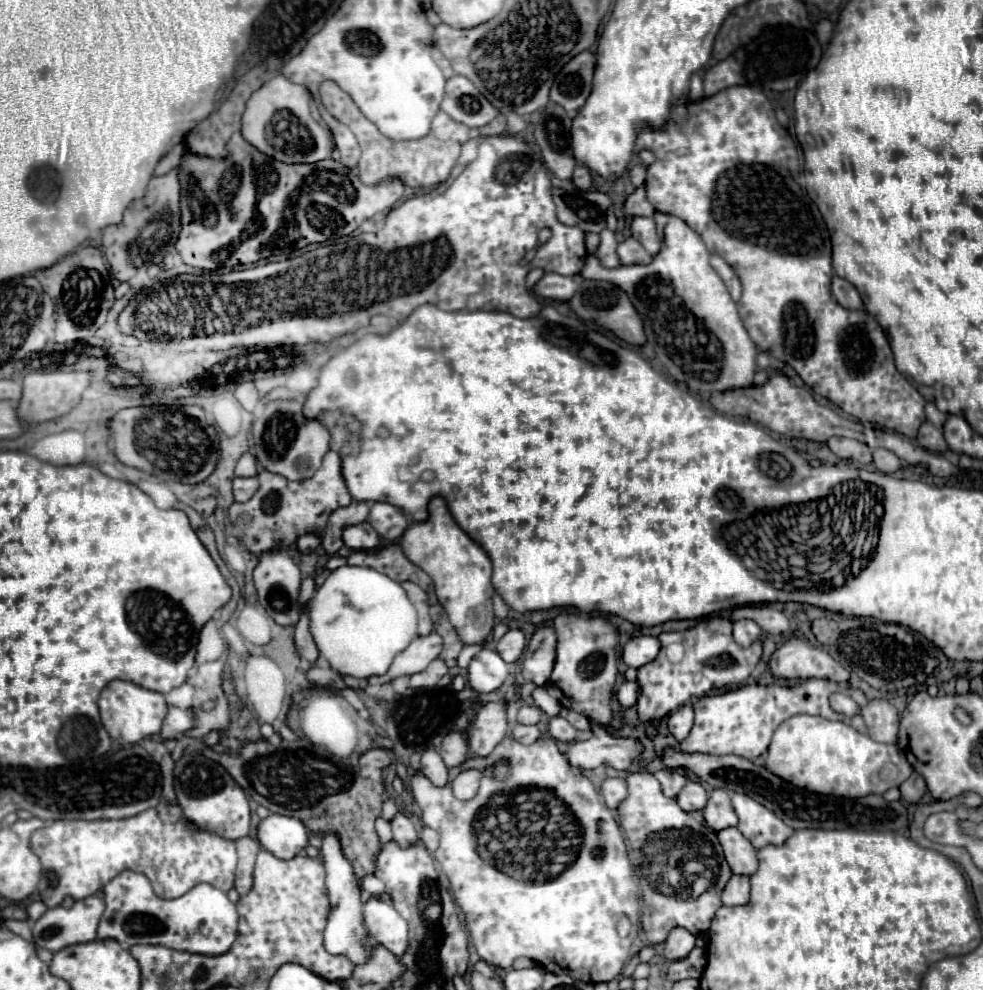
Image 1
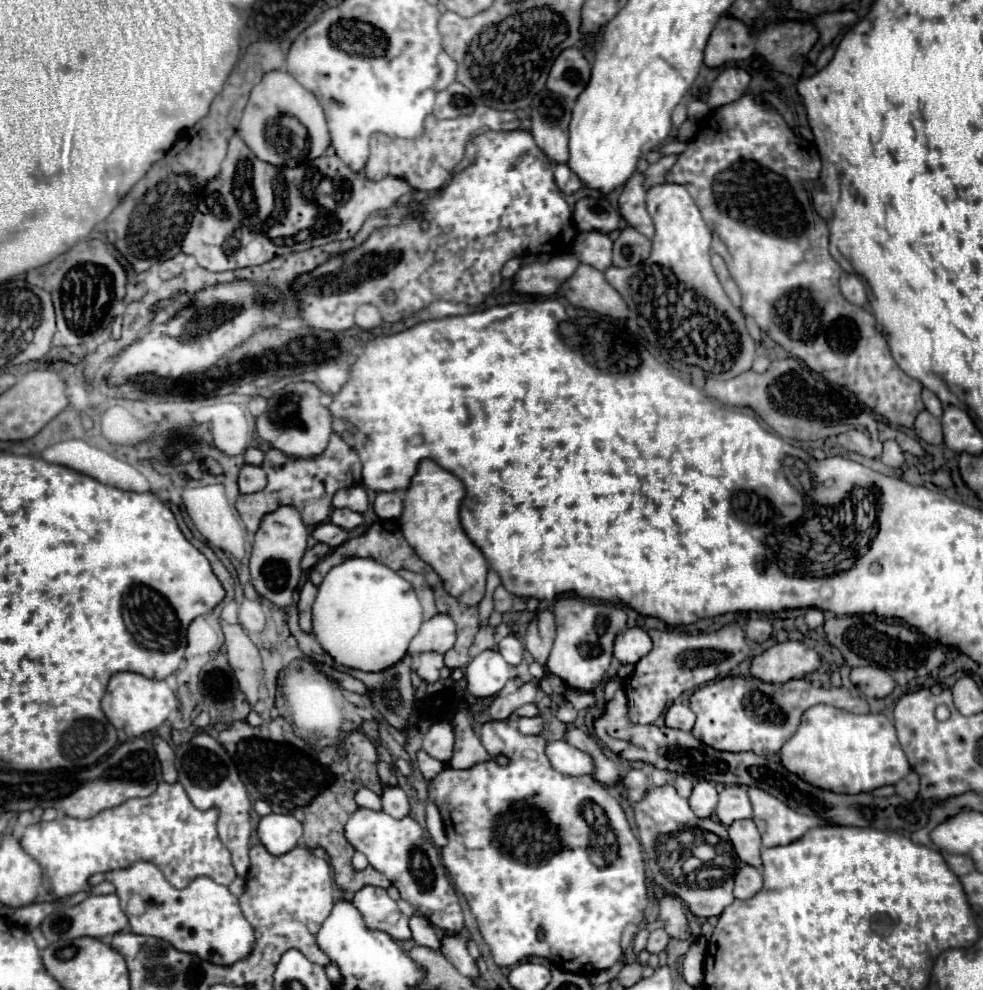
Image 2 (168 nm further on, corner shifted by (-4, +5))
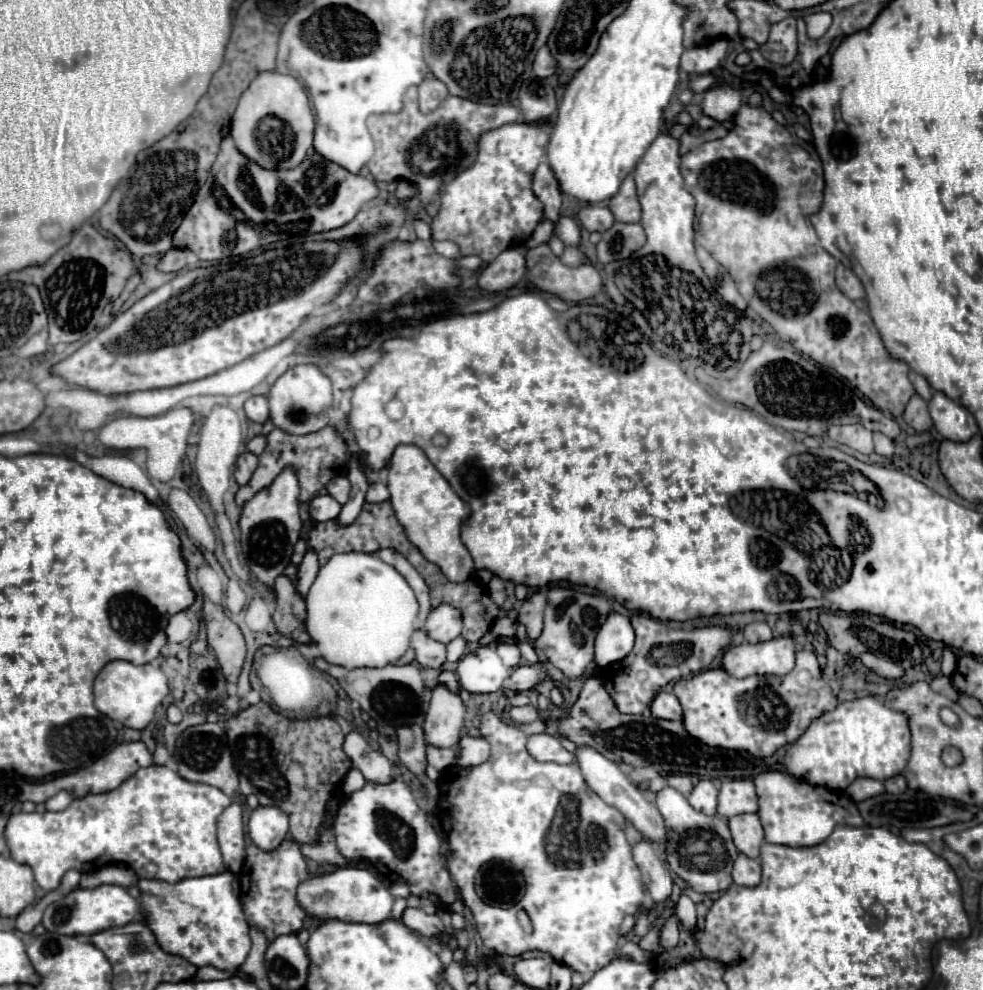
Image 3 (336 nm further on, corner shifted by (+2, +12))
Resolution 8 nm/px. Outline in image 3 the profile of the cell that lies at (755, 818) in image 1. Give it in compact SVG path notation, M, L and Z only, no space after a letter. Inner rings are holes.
M763 771L753 779L759 795L759 817L765 829L767 843L787 847L813 847L829 837L837 825L863 827L863 817L857 803L845 791L811 785L805 779L793 777L787 771Z

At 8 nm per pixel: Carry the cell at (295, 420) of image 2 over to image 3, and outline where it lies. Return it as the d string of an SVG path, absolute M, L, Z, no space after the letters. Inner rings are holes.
M313 363L297 365L293 369L285 371L271 385L267 401L269 401L269 409L271 409L271 421L275 427L281 427L293 435L313 433L313 431L319 431L319 429L329 425L327 409L331 407L331 381Z

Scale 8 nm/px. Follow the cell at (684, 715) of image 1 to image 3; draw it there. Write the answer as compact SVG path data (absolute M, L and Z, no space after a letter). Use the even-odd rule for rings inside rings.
M661 691L651 703L651 715L657 717L657 719L681 721L683 719L681 703L677 701L677 697L671 691Z

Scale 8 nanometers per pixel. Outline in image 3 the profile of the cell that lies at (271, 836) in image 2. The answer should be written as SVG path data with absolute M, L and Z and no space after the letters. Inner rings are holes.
M257 807L253 809L247 827L251 841L259 849L273 851L289 831L289 817L277 807Z

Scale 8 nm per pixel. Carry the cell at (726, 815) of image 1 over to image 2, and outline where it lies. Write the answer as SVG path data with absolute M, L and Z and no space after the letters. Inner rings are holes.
M727 784L719 792L719 804L715 814L723 826L731 826L735 820L751 818L751 802L747 798L747 788L737 784Z

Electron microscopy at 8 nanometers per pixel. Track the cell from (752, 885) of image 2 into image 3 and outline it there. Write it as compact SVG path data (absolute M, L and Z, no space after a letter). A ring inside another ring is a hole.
M739 853L735 865L733 865L733 881L737 885L755 887L761 881L761 865L755 859L749 859L747 855Z

